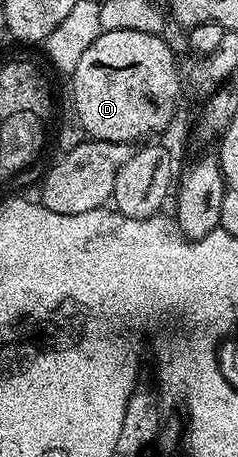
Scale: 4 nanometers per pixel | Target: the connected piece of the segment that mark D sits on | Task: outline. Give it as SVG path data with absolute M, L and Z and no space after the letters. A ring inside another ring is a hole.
M141 30L100 31L93 46L81 54L77 70L69 73L71 100L75 103L74 119L90 139L131 144L142 136L151 136L167 128L175 120L175 107L179 104L181 64L175 61L175 52L163 41L162 35L145 34Z

